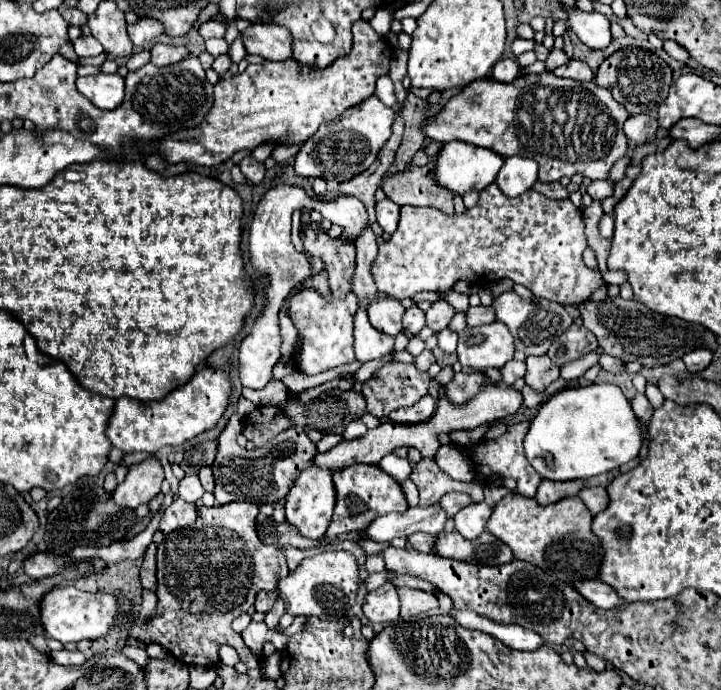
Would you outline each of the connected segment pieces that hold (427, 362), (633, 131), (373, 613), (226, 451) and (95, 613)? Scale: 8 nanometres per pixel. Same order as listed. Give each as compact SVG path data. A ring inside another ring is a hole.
M424 349L416 359L414 359L414 365L418 367L418 371L428 371L428 367L434 363L434 353L430 349Z
M634 115L634 117L628 117L624 123L624 133L628 141L634 145L650 141L656 135L656 129L658 129L658 123L656 119L652 121L650 115Z
M384 583L376 591L368 593L364 599L364 615L372 623L394 623L398 619L398 595L392 583Z
M286 403L282 405L282 409L296 423L296 429L288 429L276 435L260 449L246 451L236 443L238 435L232 435L232 433L222 433L218 437L218 453L212 463L212 471L216 479L216 489L214 489L216 505L224 505L230 501L252 501L252 503L282 501L290 491L298 473L310 465L316 449L314 449L314 443L298 429L298 427L304 427L302 405Z
M58 585L50 589L40 603L40 621L48 637L60 643L78 643L82 639L104 637L116 619L116 597L110 593L86 593L74 585Z

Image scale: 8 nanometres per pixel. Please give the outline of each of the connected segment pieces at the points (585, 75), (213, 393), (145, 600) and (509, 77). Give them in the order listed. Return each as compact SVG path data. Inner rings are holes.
M570 59L566 65L556 67L554 75L568 77L568 79L574 79L574 81L592 81L592 77L594 77L592 69L584 61L576 61L576 59Z
M202 367L186 385L176 387L160 401L136 401L132 397L120 397L114 405L114 415L110 417L106 437L110 439L112 447L124 453L156 453L166 445L182 445L184 441L194 439L218 423L228 405L230 391L232 383L226 373L212 367Z
M142 589L142 611L140 611L140 619L148 619L154 613L154 609L156 609L156 593Z
M500 59L492 69L492 77L502 83L514 81L518 77L518 63L514 59Z

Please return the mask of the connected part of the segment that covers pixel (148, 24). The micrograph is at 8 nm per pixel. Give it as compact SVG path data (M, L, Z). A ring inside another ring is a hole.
M140 17L136 23L128 23L126 31L130 35L130 41L134 43L136 49L146 49L150 47L160 35L164 35L162 31L162 23L158 23L156 19L146 19Z

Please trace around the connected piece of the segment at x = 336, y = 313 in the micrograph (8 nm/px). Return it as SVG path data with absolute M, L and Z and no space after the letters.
M302 289L292 297L290 317L298 329L300 347L296 351L296 369L306 375L318 375L322 371L354 363L354 311L358 309L358 301L352 293L344 299L326 297L318 289Z

